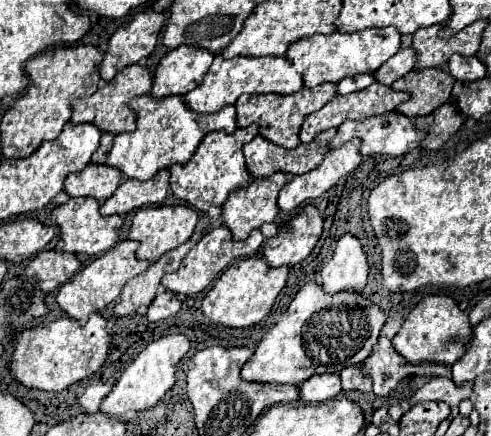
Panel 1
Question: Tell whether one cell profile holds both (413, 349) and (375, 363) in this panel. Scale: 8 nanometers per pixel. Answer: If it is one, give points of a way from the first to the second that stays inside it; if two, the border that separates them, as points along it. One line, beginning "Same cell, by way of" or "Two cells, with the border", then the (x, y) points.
Two cells, with the border (391, 340), (394, 348), (408, 362), (420, 363), (426, 361), (450, 365)

